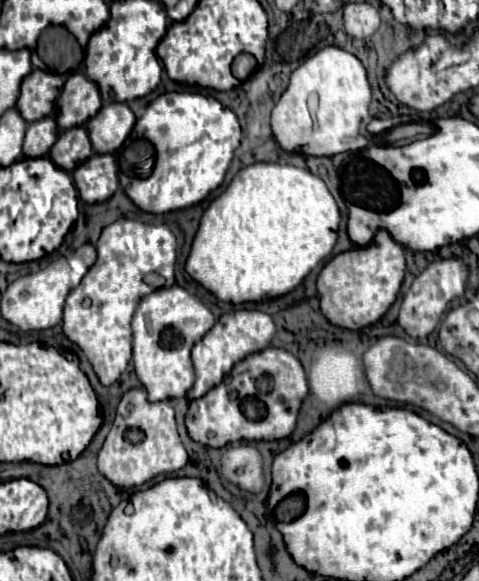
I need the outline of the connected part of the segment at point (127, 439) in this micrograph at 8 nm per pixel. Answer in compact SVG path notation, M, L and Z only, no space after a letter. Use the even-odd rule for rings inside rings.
M144 389L122 395L114 425L98 453L100 473L116 487L140 487L160 473L174 473L188 463L188 453L178 437L174 409L166 401L150 403Z

